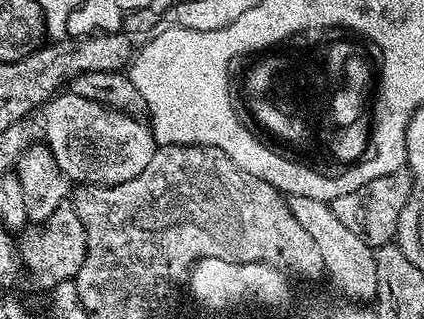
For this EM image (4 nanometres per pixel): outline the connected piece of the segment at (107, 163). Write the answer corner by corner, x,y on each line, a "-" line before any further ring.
58,93
45,103
44,114
44,141
73,184
114,186
123,184
123,180
135,180
135,176
147,168
158,148
152,129
146,123
144,126
140,117
109,109
103,103
82,96

